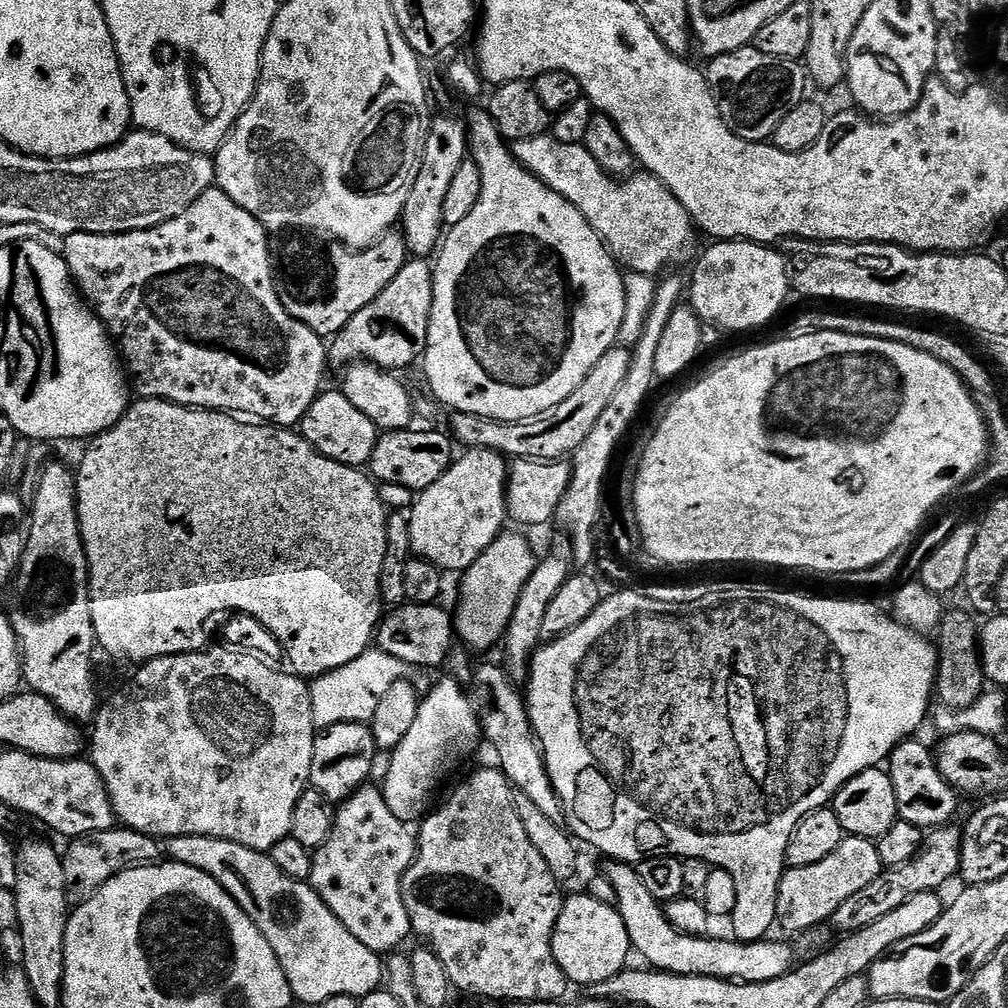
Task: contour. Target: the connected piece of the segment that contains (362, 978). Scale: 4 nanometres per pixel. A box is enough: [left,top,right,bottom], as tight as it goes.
[163,834,386,1006]

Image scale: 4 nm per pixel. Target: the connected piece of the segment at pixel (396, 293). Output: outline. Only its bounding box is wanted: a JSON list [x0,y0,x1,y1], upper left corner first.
[330,258,434,370]

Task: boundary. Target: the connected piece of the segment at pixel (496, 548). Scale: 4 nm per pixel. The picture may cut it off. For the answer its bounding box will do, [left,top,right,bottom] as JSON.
[454,530,538,648]

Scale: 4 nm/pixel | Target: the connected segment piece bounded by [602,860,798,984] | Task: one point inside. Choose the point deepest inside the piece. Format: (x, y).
(663, 948)

